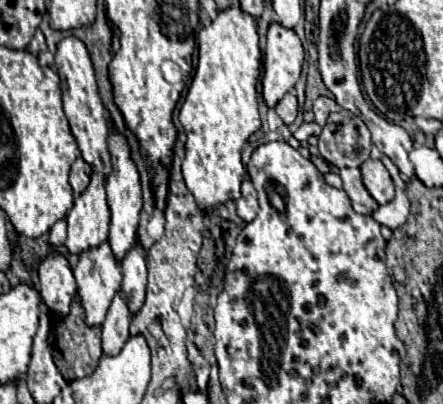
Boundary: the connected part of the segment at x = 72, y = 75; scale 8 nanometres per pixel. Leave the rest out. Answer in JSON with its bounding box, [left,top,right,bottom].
[53,36,111,178]

